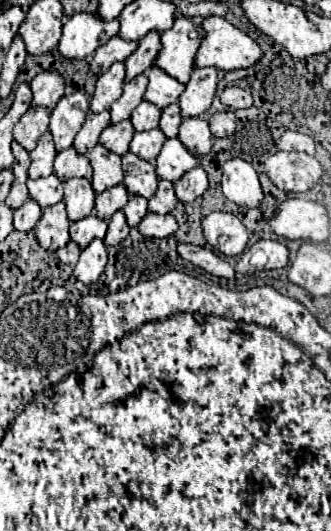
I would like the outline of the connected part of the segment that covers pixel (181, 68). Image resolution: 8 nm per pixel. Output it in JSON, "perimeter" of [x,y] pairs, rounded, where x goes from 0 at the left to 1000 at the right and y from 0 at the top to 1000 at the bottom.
{"perimeter":[[[535,34],[529,45],[486,64],[492,90],[462,113],[462,121],[547,158],[565,158],[607,72],[613,53],[595,41],[571,34]]]}

